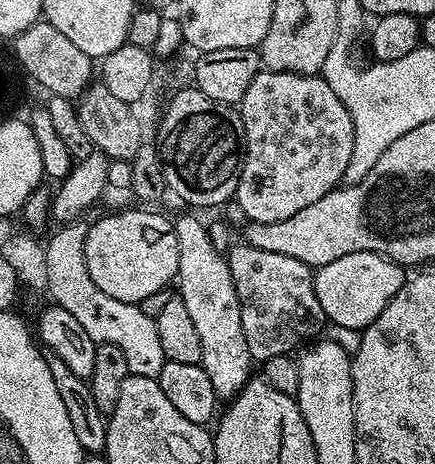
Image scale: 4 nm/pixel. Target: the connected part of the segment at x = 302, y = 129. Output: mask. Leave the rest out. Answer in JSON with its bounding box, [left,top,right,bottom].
[235,71,355,223]

